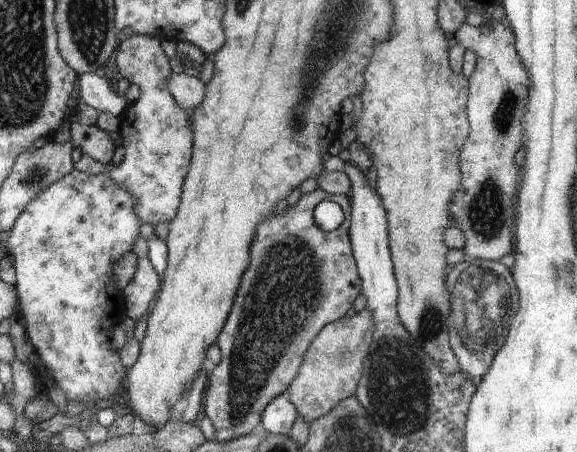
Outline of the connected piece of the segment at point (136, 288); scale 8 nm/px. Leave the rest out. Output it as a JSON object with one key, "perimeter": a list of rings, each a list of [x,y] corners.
{"perimeter":[[[141,235],[134,242],[134,248],[131,251],[138,258],[138,268],[136,268],[132,280],[126,285],[122,294],[124,296],[124,308],[126,308],[125,317],[128,316],[138,322],[140,319],[146,318],[151,310],[162,286],[162,277],[158,276],[156,270],[152,268],[148,244]]]}

